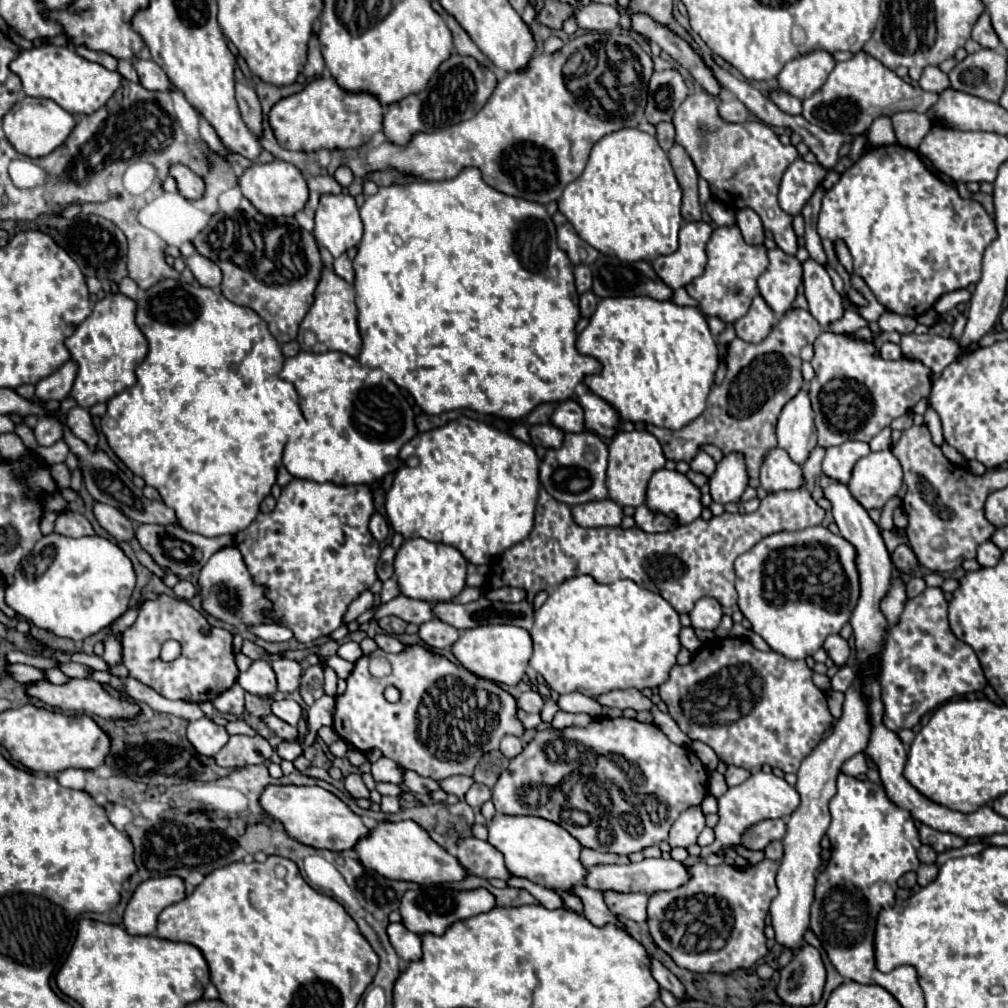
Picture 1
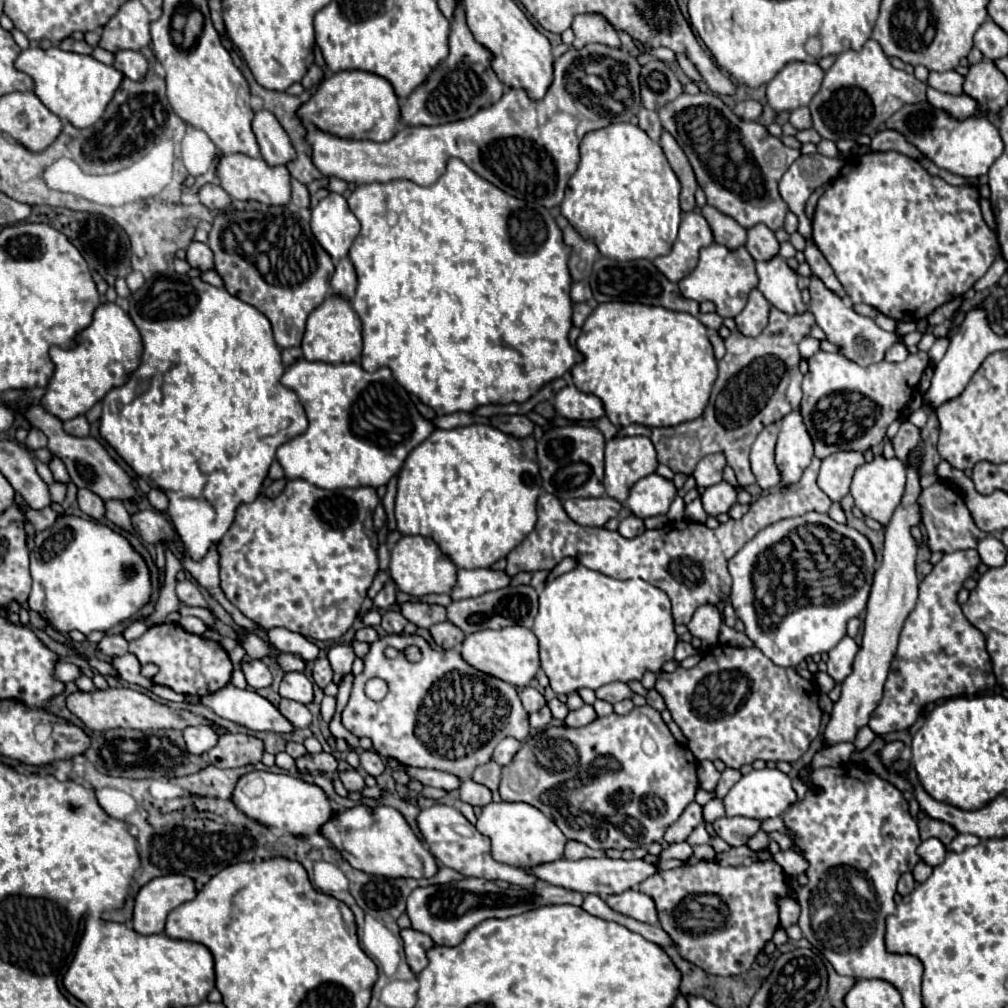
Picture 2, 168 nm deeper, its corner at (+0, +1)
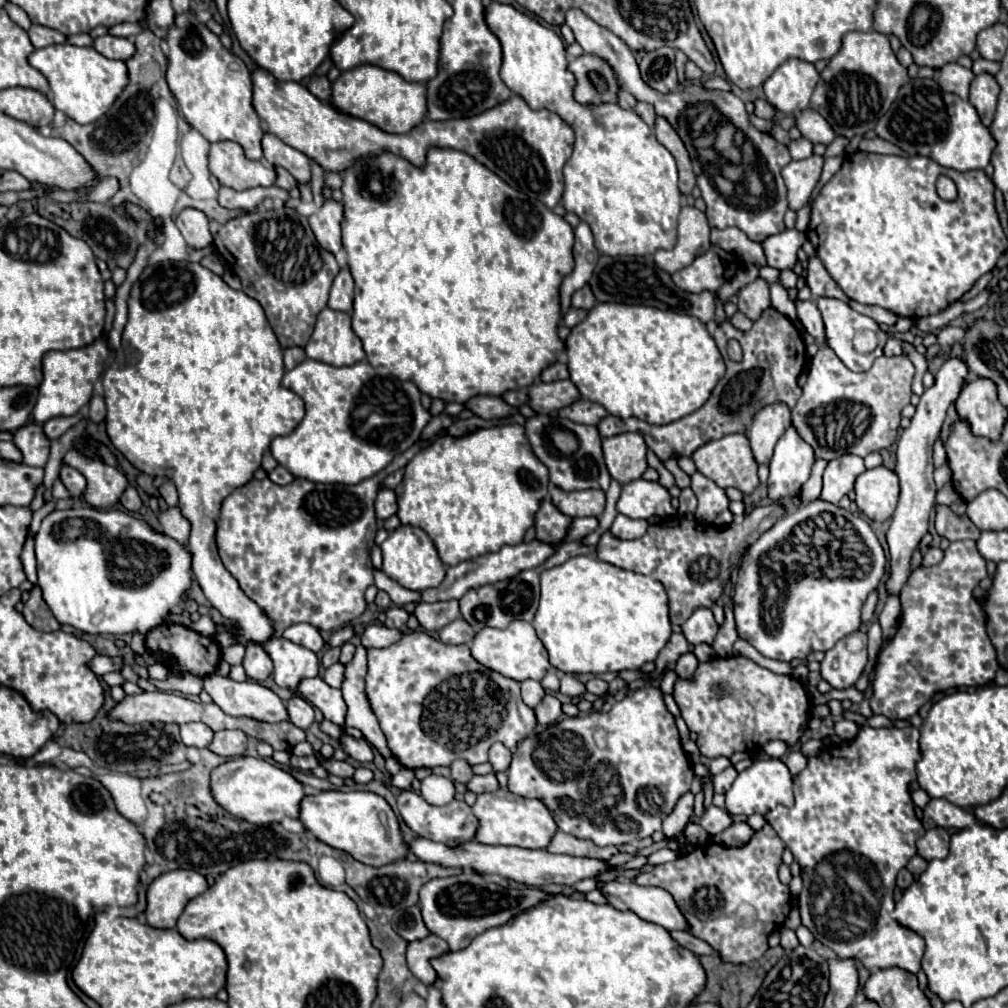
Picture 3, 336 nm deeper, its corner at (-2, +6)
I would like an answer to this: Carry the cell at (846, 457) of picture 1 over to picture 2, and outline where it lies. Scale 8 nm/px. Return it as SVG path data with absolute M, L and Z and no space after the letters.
M836 452L822 460L818 474L818 486L828 494L830 500L840 502L850 492L854 470L862 466L864 456L860 452Z

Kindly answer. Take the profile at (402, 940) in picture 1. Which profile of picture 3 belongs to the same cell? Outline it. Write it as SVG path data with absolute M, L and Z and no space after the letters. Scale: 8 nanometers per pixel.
M428 935L424 939L416 939L408 943L408 953L406 953L406 961L410 971L424 983L424 985L432 985L436 979L436 971L430 965L432 957L438 957L442 953L448 951L448 943L436 935Z

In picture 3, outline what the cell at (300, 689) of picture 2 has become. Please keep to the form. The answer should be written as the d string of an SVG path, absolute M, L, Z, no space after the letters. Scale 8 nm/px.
M320 677L312 679L302 679L298 687L294 689L300 697L304 697L308 703L318 707L324 715L324 719L336 723L336 725L346 725L346 703L342 699L340 689L334 689L326 685Z

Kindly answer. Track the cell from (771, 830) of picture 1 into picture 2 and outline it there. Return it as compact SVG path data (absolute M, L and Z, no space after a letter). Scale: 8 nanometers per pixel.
M718 818L714 824L716 836L720 836L730 846L744 846L750 836L754 836L760 830L760 822L752 818Z

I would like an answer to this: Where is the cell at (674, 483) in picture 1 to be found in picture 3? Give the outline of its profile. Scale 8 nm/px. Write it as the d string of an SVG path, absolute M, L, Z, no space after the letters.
M636 479L622 487L618 501L618 513L632 519L648 519L660 515L664 519L672 517L676 511L670 505L670 493L658 481Z

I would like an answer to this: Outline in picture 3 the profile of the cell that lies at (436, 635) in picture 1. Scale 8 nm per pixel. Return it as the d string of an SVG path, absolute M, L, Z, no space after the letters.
M454 619L452 623L448 623L446 627L440 629L440 639L444 643L452 643L452 645L460 645L460 643L470 643L470 639L474 637L474 629L462 619Z

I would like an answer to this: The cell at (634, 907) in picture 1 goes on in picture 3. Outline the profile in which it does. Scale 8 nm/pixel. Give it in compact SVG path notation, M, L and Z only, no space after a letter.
M610 881L602 893L608 903L620 911L634 911L640 919L656 923L668 931L688 929L672 895L660 887L640 887L632 881Z

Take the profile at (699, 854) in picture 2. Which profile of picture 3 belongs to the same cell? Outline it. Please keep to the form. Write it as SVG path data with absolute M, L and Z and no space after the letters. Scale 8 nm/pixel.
M668 848L660 849L647 857L647 863L659 865L665 862L674 861L680 855L678 850L670 850Z

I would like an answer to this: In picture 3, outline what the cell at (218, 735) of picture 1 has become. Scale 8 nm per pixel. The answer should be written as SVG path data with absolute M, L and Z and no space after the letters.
M186 723L186 725L180 725L180 737L182 737L184 745L202 749L212 743L214 731L204 723Z

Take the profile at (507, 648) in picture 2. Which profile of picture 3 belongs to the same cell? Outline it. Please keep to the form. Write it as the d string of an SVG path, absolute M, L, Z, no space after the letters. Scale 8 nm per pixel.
M512 621L506 629L484 627L472 639L470 651L472 651L472 657L478 663L482 663L484 667L488 667L492 671L498 671L504 677L510 677L514 681L526 681L526 679L540 681L546 675L546 671L550 669L548 653L546 653L544 643L536 635L534 627L526 621Z

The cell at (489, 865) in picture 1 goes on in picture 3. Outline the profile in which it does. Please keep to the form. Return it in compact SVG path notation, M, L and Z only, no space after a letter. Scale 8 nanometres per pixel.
M402 791L398 795L398 809L402 819L406 821L406 825L420 837L424 839L432 839L438 843L448 843L448 847L458 847L464 845L468 841L472 841L476 837L476 829L478 829L478 819L472 813L472 807L466 805L464 801L450 801L448 805L436 807L426 803L418 793L414 791Z

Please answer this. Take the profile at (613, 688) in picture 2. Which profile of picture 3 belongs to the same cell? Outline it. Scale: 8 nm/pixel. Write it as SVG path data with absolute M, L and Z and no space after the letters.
M592 677L590 681L586 681L586 691L594 693L594 695L604 695L608 691L608 683L600 677Z

